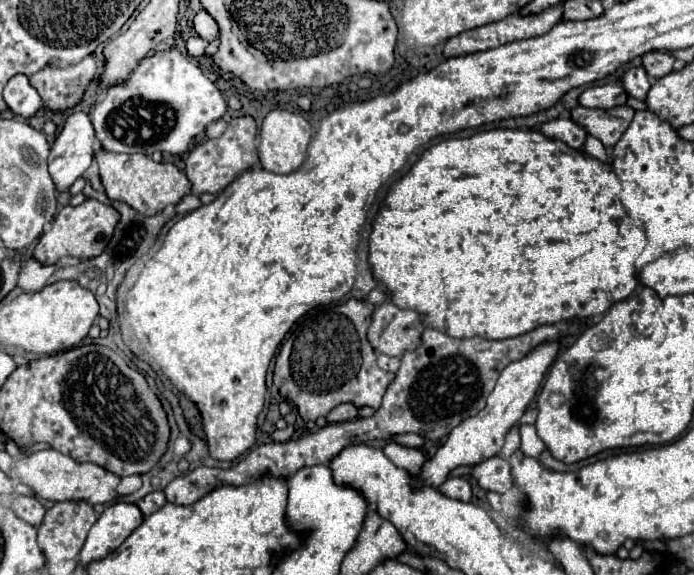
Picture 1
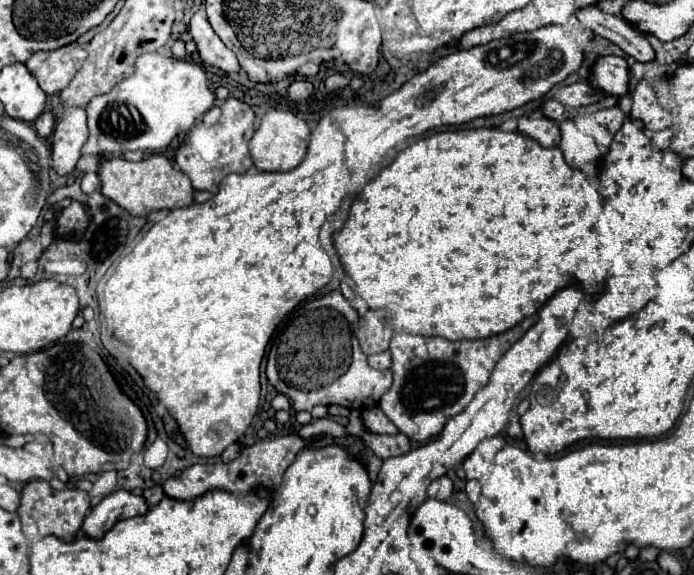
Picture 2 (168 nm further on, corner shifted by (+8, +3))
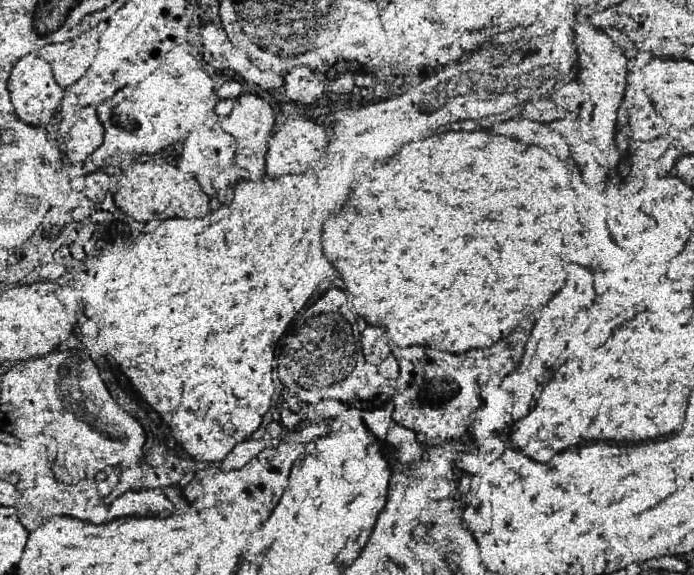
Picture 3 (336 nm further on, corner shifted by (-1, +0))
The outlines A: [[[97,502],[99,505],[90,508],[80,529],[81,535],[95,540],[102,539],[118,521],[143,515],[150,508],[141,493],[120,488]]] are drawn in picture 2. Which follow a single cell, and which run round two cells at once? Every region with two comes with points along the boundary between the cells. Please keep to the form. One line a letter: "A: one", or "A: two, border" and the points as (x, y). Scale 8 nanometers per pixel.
A: one

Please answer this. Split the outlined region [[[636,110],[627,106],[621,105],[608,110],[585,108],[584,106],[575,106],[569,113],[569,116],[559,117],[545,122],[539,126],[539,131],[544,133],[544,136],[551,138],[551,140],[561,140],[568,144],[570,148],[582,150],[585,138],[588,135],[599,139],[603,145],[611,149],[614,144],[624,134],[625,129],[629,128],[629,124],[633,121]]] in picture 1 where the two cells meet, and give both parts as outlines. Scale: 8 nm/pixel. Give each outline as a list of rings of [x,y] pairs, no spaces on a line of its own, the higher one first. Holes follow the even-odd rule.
[[[621,105],[608,110],[575,106],[569,113],[570,120],[585,129],[587,135],[599,139],[603,145],[611,149],[624,134],[625,129],[633,121],[636,110]]]
[[[569,116],[547,121],[539,126],[539,131],[551,140],[561,140],[576,150],[583,149],[585,138],[588,136],[585,129],[570,120]]]

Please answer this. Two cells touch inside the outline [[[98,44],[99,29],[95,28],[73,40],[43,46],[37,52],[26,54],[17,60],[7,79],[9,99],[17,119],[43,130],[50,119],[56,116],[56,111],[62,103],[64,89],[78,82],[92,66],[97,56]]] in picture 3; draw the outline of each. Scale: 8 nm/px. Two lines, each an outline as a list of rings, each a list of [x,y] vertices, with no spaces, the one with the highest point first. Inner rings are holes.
[[[95,28],[73,40],[43,46],[35,55],[50,64],[54,80],[65,89],[88,72],[97,56],[98,44],[99,29]]]
[[[35,53],[26,54],[14,63],[7,79],[7,91],[17,119],[41,130],[53,116],[56,116],[64,96],[64,89],[54,80],[50,64],[38,58]]]

